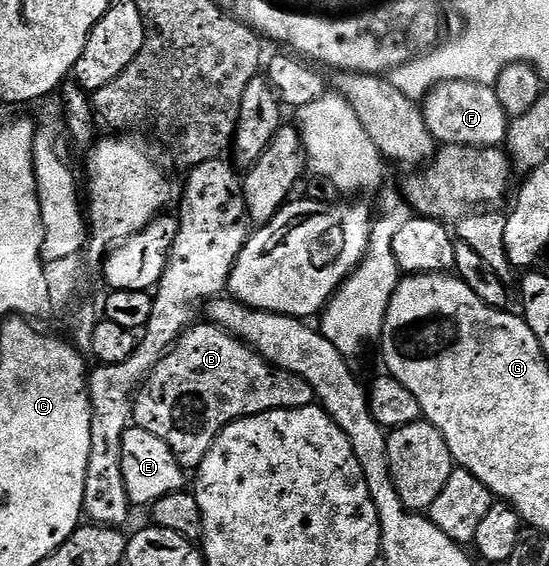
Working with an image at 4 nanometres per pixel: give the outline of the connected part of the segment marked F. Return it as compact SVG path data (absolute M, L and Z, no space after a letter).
M443 82L422 100L426 128L437 143L446 146L499 147L507 139L509 117L498 104L495 89L477 82Z

